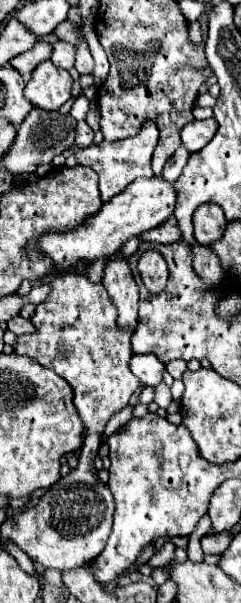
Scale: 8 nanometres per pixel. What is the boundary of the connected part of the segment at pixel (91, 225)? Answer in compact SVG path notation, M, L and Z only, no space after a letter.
M148 178L134 180L122 194L114 196L110 202L102 204L98 214L90 218L86 224L76 226L66 234L46 234L42 238L42 250L54 260L54 270L68 270L70 266L84 262L94 262L100 258L108 258L118 252L132 236L140 236L146 230L152 230L174 216L176 210L176 188L172 182L164 178Z

